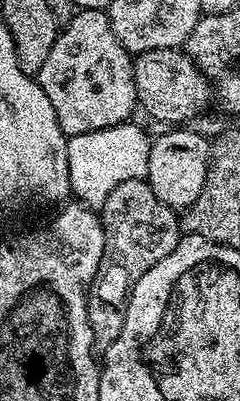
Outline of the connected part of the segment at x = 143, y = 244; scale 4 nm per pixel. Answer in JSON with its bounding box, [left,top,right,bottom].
[88,178,183,344]

